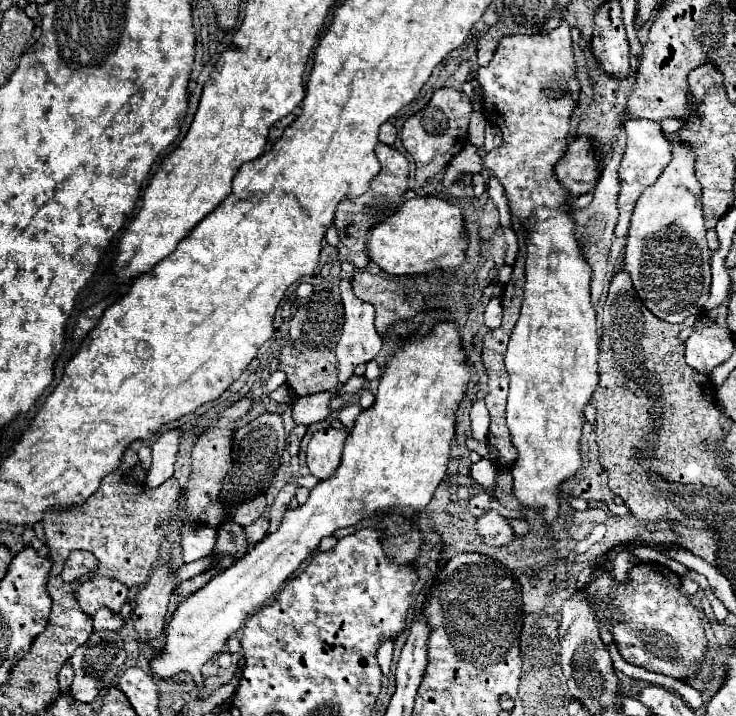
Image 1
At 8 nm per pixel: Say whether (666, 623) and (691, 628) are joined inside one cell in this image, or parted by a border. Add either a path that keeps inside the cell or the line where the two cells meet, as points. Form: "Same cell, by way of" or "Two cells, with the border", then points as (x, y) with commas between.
Same cell, by way of (678, 634)

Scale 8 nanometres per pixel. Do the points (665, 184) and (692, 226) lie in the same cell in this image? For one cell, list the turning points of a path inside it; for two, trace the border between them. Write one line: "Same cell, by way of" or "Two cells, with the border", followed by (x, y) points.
Same cell, by way of (684, 205)

